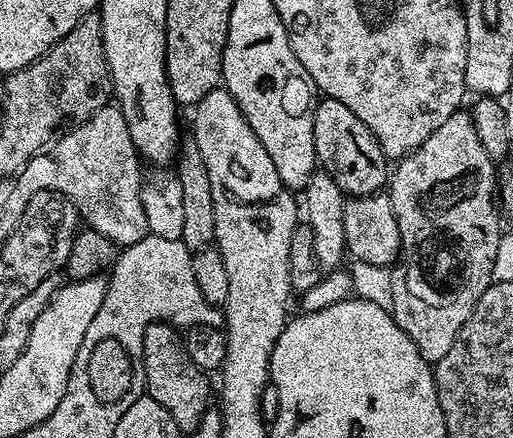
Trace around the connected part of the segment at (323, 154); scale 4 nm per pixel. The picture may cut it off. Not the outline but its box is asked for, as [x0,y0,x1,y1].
[314,99,390,197]

